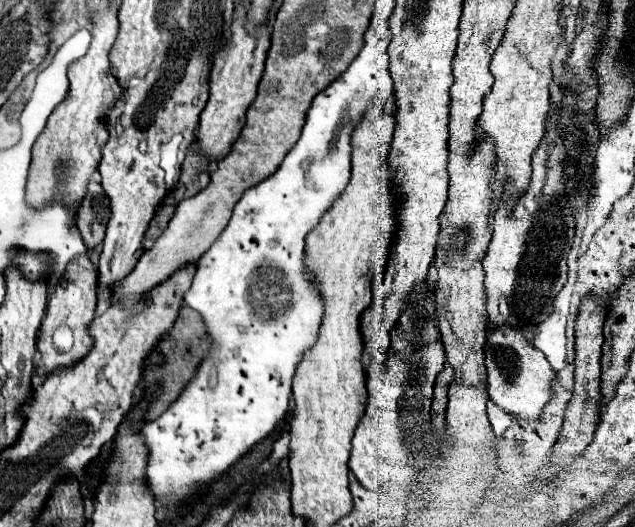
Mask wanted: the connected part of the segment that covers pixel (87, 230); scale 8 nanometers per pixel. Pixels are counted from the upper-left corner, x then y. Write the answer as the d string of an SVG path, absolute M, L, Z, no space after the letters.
M91 182L89 192L77 214L77 228L87 244L87 248L95 248L103 242L105 224L109 220L109 202L99 182Z

